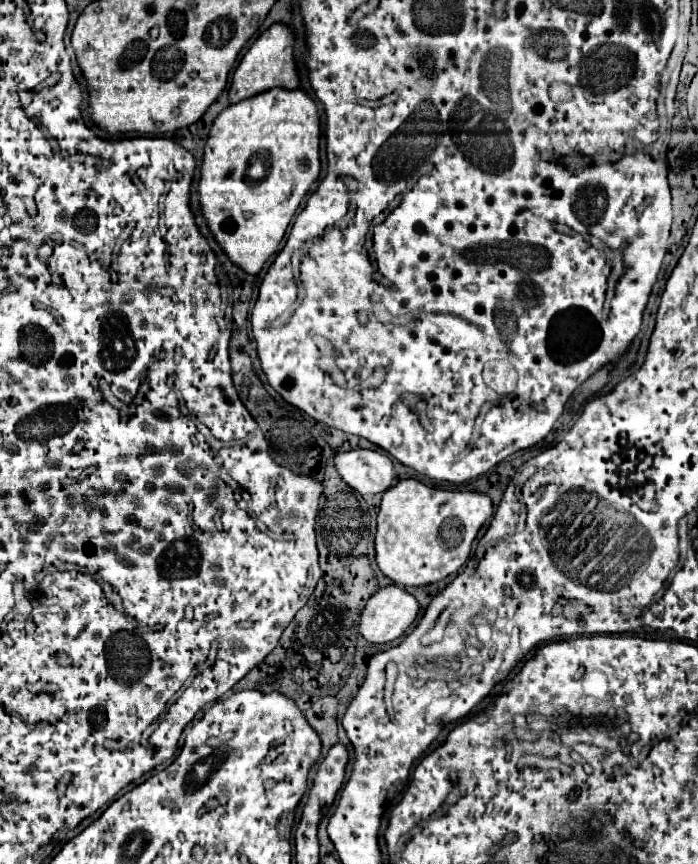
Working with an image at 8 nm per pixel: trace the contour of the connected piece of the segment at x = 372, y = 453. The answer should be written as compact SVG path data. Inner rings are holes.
M349 450L335 456L337 472L345 482L361 492L363 496L373 496L385 492L393 482L393 462L387 454L377 450Z

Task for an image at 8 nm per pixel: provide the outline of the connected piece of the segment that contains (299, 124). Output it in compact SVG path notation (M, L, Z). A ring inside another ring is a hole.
M271 88L261 94L249 96L233 106L227 106L213 122L205 144L205 158L201 166L199 194L203 214L209 222L221 248L227 252L233 264L243 268L247 274L259 274L271 254L277 252L285 230L297 212L303 196L311 184L319 178L319 112L313 98L301 90Z

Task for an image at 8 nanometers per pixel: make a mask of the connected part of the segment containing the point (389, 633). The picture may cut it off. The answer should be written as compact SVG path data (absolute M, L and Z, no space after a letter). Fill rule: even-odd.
M385 586L377 590L365 604L359 620L361 634L373 644L397 640L407 632L419 614L419 602L401 586Z

